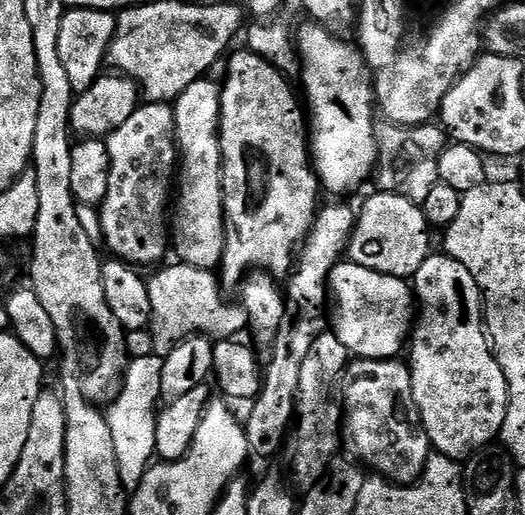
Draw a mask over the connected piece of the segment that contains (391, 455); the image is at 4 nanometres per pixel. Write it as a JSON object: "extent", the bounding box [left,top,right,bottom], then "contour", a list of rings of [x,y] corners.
{"extent":[343,358,431,486],"contour":[[[357,358],[346,367],[343,373],[343,388],[344,384],[343,440],[347,448],[349,444],[350,450],[358,457],[353,456],[376,475],[383,476],[386,480],[402,486],[416,484],[421,479],[421,473],[425,471],[425,463],[431,458],[431,445],[429,439],[423,434],[421,419],[413,404],[408,363],[397,358],[388,360]]]}

